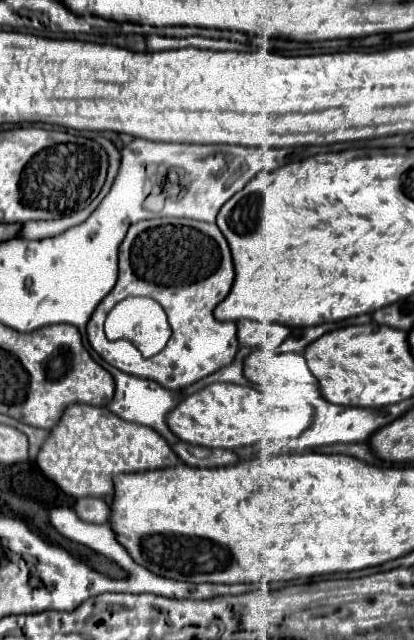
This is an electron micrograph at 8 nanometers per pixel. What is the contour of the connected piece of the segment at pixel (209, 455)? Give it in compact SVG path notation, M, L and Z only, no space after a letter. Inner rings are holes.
M178 442L172 450L180 456L180 460L194 468L212 468L212 466L232 466L238 462L238 456L232 450L210 450L202 446L194 446L186 442Z

